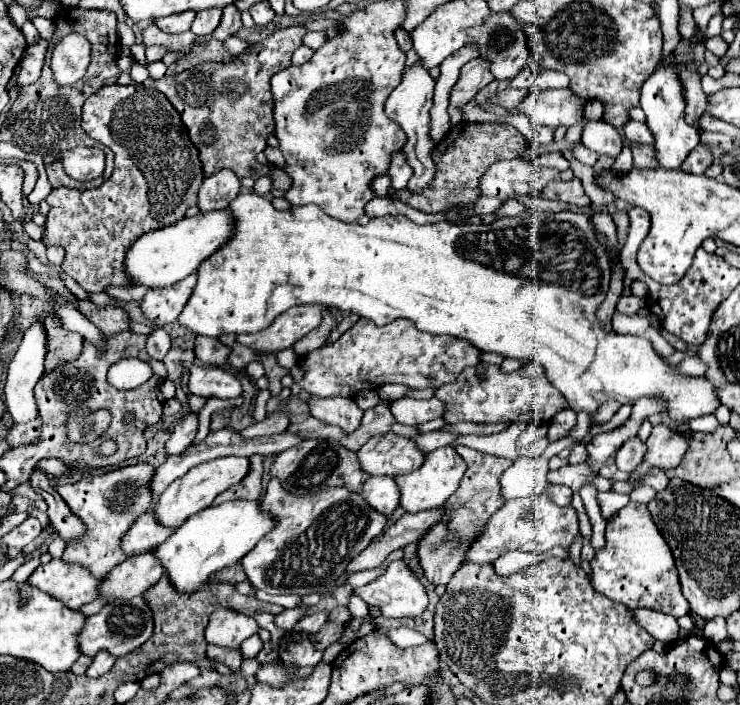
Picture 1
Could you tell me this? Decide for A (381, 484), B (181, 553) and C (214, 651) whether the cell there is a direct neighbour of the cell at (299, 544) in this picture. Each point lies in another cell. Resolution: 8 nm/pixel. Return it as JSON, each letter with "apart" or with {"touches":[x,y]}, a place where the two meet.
{"A":{"touches":[371,505]},"B":{"touches":[268,532]},"C":"apart"}

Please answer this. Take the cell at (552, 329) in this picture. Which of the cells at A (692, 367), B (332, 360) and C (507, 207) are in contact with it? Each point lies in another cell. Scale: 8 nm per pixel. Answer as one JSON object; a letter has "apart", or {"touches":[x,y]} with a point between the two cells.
{"A":{"touches":[686,375]},"B":{"touches":[423,331]},"C":{"touches":[510,217]}}

